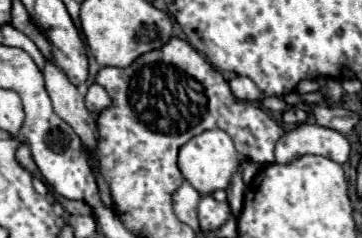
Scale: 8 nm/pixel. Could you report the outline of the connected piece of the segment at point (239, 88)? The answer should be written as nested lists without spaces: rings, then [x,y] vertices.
[[[233,77],[229,81],[229,87],[231,87],[233,95],[237,99],[241,99],[241,101],[255,101],[255,99],[259,99],[259,89],[247,77]]]

